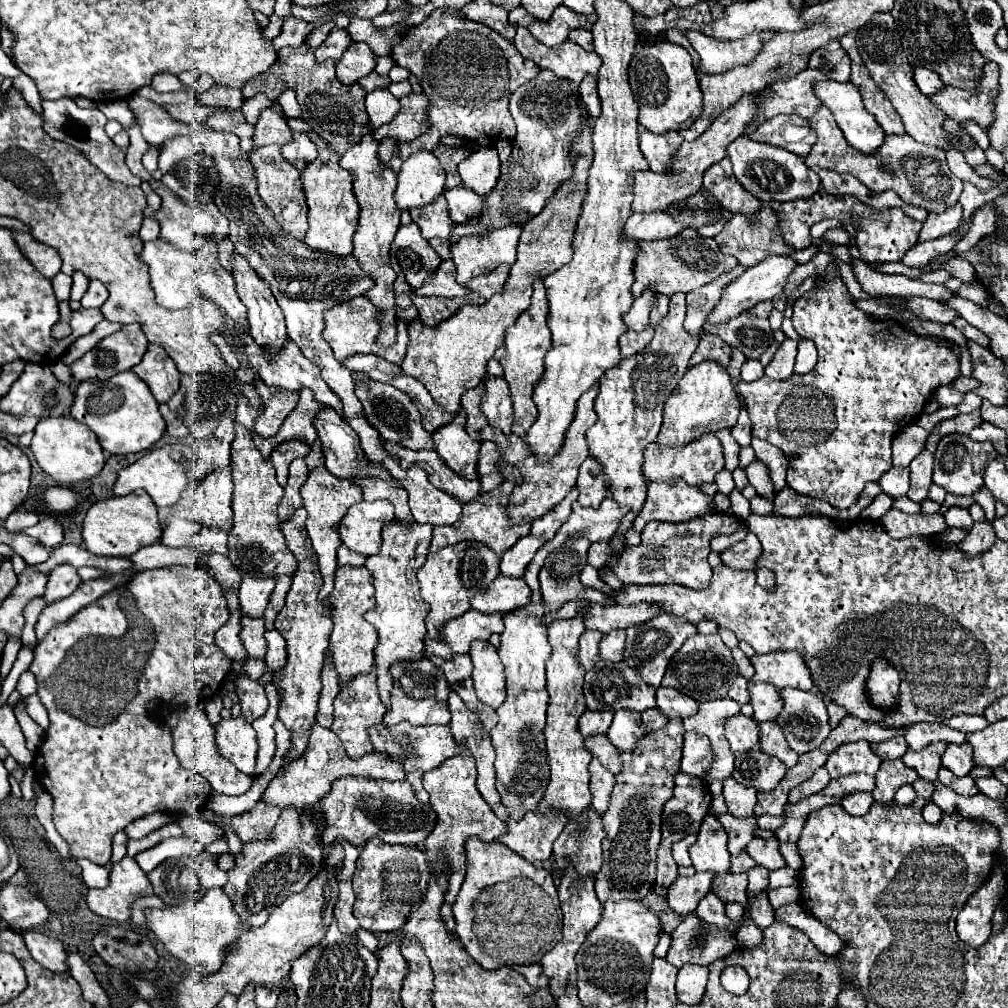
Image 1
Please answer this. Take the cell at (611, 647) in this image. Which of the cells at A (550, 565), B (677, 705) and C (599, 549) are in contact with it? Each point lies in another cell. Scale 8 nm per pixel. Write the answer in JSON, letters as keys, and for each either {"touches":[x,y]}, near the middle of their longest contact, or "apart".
{"A":"apart","B":"apart","C":"apart"}

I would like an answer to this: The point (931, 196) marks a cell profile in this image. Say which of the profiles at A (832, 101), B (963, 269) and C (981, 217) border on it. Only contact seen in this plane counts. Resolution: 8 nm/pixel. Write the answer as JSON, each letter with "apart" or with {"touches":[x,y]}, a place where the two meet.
{"A":{"touches":[846,138]},"B":"apart","C":"apart"}

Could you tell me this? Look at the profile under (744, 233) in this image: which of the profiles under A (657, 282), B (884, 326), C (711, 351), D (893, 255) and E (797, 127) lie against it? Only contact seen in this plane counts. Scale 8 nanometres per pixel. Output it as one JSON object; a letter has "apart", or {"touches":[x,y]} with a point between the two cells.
{"A":{"touches":[725,253]},"B":"apart","C":"apart","D":{"touches":[780,232]},"E":"apart"}

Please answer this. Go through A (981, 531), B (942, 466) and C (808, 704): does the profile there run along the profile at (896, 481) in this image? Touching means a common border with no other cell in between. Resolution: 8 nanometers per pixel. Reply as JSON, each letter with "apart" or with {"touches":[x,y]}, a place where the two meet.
{"A":"apart","B":"apart","C":"apart"}

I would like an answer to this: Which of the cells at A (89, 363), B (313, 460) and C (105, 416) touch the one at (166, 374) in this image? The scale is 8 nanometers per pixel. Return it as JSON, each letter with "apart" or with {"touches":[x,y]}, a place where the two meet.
{"A":{"touches":[142,357]},"B":"apart","C":{"touches":[146,385]}}

